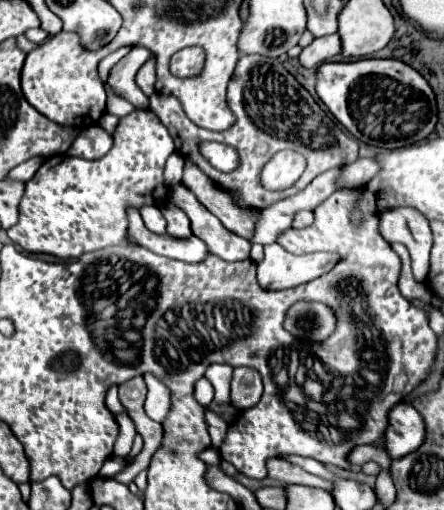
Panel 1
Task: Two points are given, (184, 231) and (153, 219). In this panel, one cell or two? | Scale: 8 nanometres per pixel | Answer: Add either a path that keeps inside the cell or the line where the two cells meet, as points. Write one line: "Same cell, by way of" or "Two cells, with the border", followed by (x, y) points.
Two cells, with the border (159, 207), (167, 222), (167, 233)

